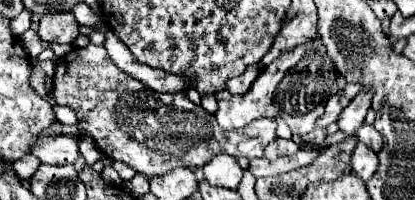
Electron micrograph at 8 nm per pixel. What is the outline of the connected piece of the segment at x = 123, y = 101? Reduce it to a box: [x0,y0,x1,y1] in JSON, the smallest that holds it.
[54,44,276,176]

